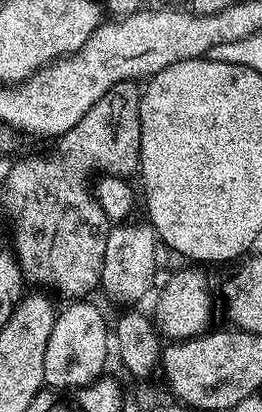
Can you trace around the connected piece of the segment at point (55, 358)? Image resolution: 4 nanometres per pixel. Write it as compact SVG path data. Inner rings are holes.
M72 302L69 308L60 308L46 342L44 383L52 390L86 388L105 371L104 362L110 352L110 324L92 302Z

